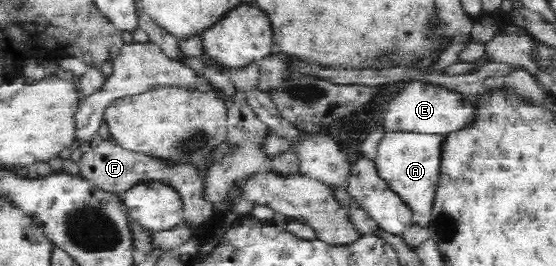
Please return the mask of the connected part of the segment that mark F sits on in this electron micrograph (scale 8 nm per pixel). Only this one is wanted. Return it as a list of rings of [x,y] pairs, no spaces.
[[[109,135],[102,140],[96,148],[89,148],[89,151],[82,153],[79,163],[79,174],[88,179],[92,185],[104,191],[113,193],[125,193],[137,183],[148,181],[162,181],[166,185],[178,191],[183,202],[183,222],[188,228],[197,228],[212,218],[213,204],[203,198],[204,180],[203,175],[190,164],[178,164],[169,159],[156,158],[138,151],[128,151],[118,145],[116,139]]]

